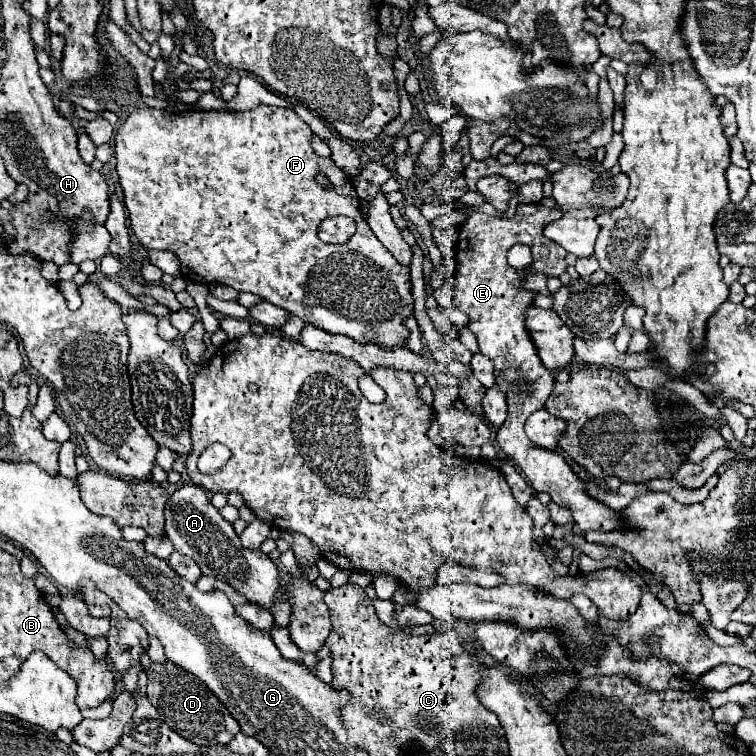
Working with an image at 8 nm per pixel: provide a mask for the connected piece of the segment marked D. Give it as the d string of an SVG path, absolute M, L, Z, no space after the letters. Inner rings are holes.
M167 661L165 665L161 663L151 663L151 667L147 669L149 675L149 683L147 683L147 697L153 703L153 707L157 709L157 713L161 715L161 719L175 731L179 733L183 739L193 741L195 745L203 745L203 747L211 747L211 745L229 745L231 739L235 737L235 733L239 731L239 723L231 717L231 713L223 707L223 703L201 683L195 679L195 675L183 671L181 667L173 665L171 661Z

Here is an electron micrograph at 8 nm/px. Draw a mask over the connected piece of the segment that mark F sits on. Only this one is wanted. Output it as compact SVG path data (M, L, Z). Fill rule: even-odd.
M259 105L251 111L185 111L185 113L165 113L161 109L151 109L143 107L133 111L125 123L117 129L115 135L115 157L117 157L117 173L119 173L119 183L123 187L125 195L125 205L131 213L131 229L135 237L143 243L145 249L169 249L173 251L179 261L181 261L181 275L187 281L195 283L223 283L233 287L235 291L249 291L259 295L261 299L301 317L307 323L313 323L319 329L325 329L327 333L341 333L351 337L357 343L375 343L381 349L393 349L397 345L403 347L403 343L409 337L409 329L405 327L405 319L413 315L413 287L409 281L409 269L391 255L381 243L377 243L377 237L373 231L369 231L369 225L365 223L359 205L361 199L357 197L357 191L353 187L353 179L335 165L333 159L329 157L319 157L309 143L309 125L297 117L295 111L285 109L285 107L271 107L271 105ZM317 175L325 175L329 181L329 187L323 187L317 183ZM335 215L347 215L353 217L357 223L357 231L353 237L343 243L343 245L329 245L319 241L317 237L317 227L323 219L335 217ZM301 285L303 299L295 301L295 289Z

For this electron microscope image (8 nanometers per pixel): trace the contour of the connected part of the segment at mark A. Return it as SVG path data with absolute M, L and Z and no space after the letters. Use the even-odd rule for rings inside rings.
M193 483L181 485L165 505L165 535L171 539L175 549L191 559L195 559L203 571L203 575L221 579L229 583L235 591L239 591L249 603L257 603L265 609L271 609L277 601L279 593L279 569L277 565L259 549L247 551L233 525L225 521L219 511L211 505L207 491Z

